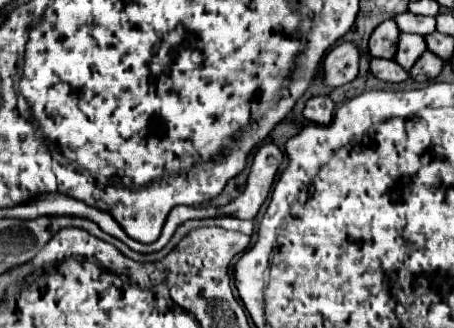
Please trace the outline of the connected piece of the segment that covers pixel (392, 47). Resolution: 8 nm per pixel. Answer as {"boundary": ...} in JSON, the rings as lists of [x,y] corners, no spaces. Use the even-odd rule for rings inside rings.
{"boundary":[[[393,19],[383,21],[371,35],[369,39],[369,53],[373,57],[383,57],[383,59],[393,59],[393,55],[397,53],[397,35],[401,31],[397,31],[397,23],[393,23]]]}

